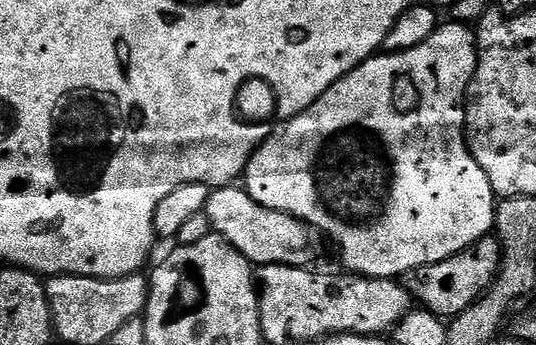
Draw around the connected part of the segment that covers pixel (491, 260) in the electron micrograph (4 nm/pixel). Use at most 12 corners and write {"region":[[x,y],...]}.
{"region":[[480,238],[415,268],[403,285],[418,307],[452,320],[492,288],[501,243]]}

